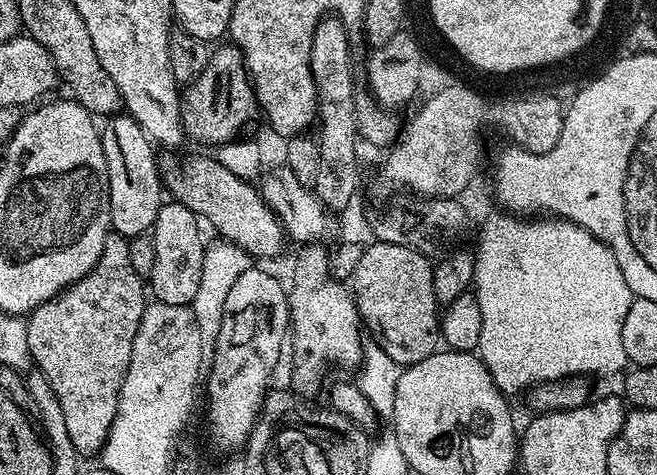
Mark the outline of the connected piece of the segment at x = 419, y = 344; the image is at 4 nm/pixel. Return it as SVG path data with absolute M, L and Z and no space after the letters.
M372 242L365 247L350 281L350 293L363 325L372 330L371 339L401 366L430 358L442 344L442 308L434 294L434 264L428 260L431 259L425 253L413 248Z

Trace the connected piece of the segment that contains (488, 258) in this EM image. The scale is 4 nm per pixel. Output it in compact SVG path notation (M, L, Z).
M516 214L500 215L504 216L494 217L480 232L480 241L477 242L476 248L474 247L476 265L472 275L474 295L478 307L482 309L482 338L480 339L478 355L480 361L490 370L490 374L500 391L509 398L515 398L520 391L521 395L525 390L535 385L549 384L552 380L567 380L570 376L584 376L585 374L592 377L612 376L615 372L620 371L623 373L629 367L630 361L622 346L622 322L626 322L626 310L630 310L634 297L626 278L622 274L622 266L618 266L618 258L614 258L608 245L572 220L521 218Z

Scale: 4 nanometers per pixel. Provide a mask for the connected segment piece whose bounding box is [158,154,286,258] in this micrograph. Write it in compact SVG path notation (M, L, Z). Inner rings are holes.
M176 154L161 155L158 163L163 187L170 193L171 199L187 206L201 221L207 222L209 220L220 231L219 235L223 239L237 244L253 258L276 256L283 250L284 242L286 243L284 227L280 225L280 220L274 214L274 210L264 201L264 196L253 181L238 178L238 174L230 174L230 170L226 170L226 166L222 166L222 162L218 162L211 155L192 156L185 162L184 168L180 165Z

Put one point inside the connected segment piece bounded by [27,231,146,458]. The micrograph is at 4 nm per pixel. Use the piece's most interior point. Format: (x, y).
(81, 339)

